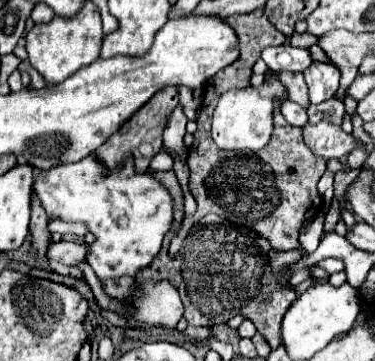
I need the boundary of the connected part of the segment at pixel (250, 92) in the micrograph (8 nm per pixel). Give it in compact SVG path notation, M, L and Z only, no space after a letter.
M267 79L261 87L249 87L249 89L237 89L223 93L215 111L213 111L213 141L221 149L263 149L269 143L269 137L273 135L273 97L277 95L279 101L283 103L285 85L279 79Z

